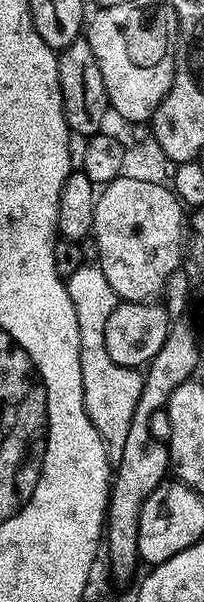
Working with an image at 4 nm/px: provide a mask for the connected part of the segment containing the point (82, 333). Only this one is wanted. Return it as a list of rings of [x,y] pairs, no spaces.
[[[85,264],[66,279],[66,285],[74,316],[78,316],[84,411],[108,449],[109,463],[115,464],[122,460],[122,447],[130,432],[130,420],[134,420],[134,408],[138,408],[138,396],[142,396],[144,376],[139,369],[114,364],[110,352],[106,352],[106,320],[110,320],[110,312],[114,312],[118,301],[110,280],[106,280],[106,272],[98,264]]]

